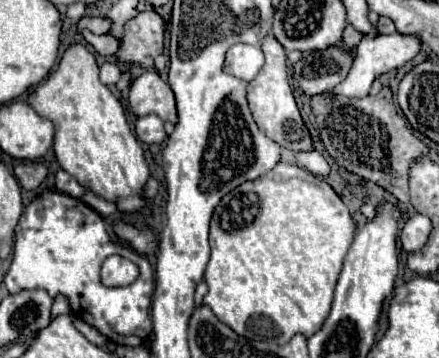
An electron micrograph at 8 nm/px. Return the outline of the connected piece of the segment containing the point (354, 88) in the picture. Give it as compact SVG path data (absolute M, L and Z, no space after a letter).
M397 31L391 33L391 35L377 35L375 39L363 37L357 51L355 51L349 75L331 93L333 95L355 95L355 97L361 97L359 93L363 93L363 97L365 97L369 93L369 89L371 89L371 83L377 77L381 77L381 75L385 75L385 73L389 73L393 69L401 69L405 63L413 61L419 55L419 51L421 51L419 39L411 39L411 35L399 35Z

